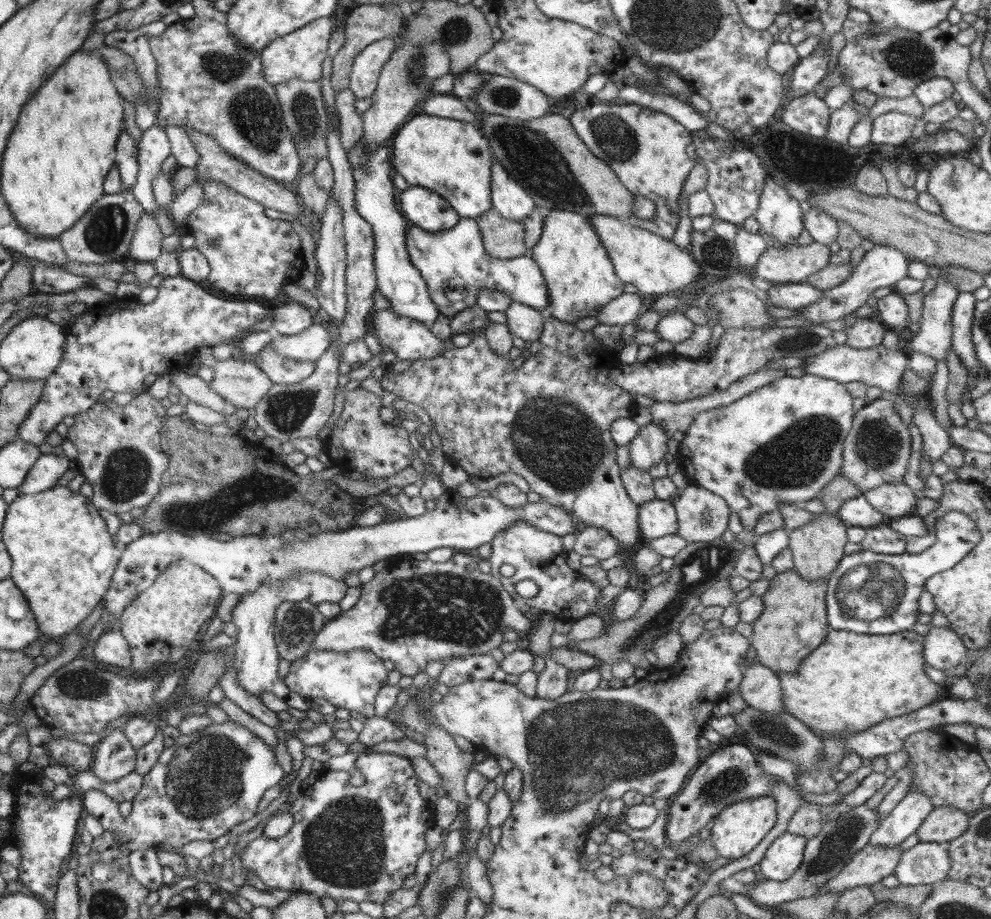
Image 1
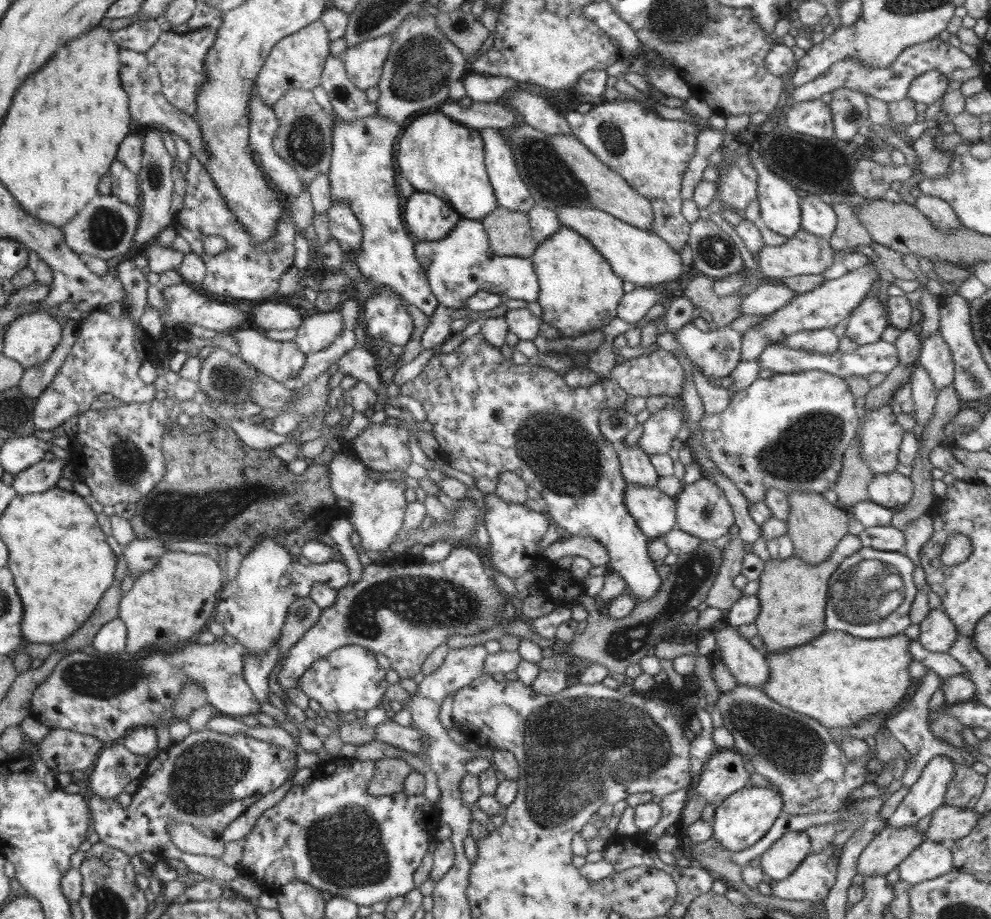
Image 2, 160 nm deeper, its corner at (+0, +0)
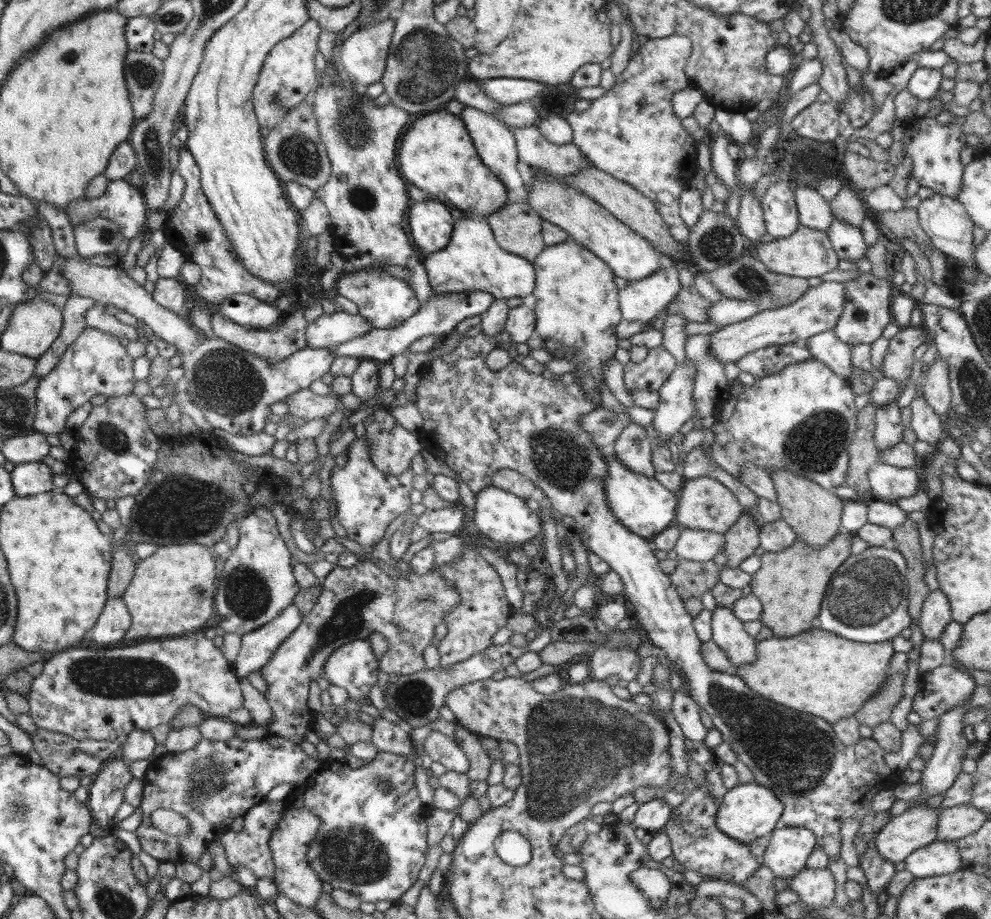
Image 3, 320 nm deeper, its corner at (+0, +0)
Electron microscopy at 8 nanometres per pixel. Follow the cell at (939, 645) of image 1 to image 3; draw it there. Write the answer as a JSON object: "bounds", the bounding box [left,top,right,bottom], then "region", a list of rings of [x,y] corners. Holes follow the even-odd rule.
{"bounds":[918,590,951,640],"region":[[[942,590],[929,592],[921,608],[921,617],[918,620],[924,640],[940,640],[944,627],[951,620],[951,604]]]}

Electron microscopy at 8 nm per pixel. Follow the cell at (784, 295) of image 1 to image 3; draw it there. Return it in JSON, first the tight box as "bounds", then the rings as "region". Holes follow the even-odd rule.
{"bounds":[708,299,760,326],"region":[[[721,299],[714,303],[714,306],[708,310],[708,322],[726,326],[744,319],[751,318],[760,312],[758,302],[753,300],[732,300]]]}

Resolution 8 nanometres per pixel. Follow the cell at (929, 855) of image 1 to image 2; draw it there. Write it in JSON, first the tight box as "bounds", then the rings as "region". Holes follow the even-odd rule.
{"bounds":[897,838,954,885],"region":[[[924,838],[922,844],[897,866],[899,878],[909,885],[932,880],[954,869],[950,848]]]}

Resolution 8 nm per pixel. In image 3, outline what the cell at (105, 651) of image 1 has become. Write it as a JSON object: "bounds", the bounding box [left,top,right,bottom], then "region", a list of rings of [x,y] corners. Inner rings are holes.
{"bounds":[87,597,131,647],"region":[[[112,597],[98,622],[91,628],[87,643],[95,646],[110,647],[125,640],[125,634],[131,625],[131,614],[122,597]]]}

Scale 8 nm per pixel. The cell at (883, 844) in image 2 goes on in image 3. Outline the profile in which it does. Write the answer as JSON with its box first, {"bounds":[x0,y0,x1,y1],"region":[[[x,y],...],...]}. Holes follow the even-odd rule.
{"bounds":[876,803,938,864],"region":[[[920,803],[891,817],[876,835],[877,853],[896,864],[906,860],[911,852],[938,840],[938,811]]]}

